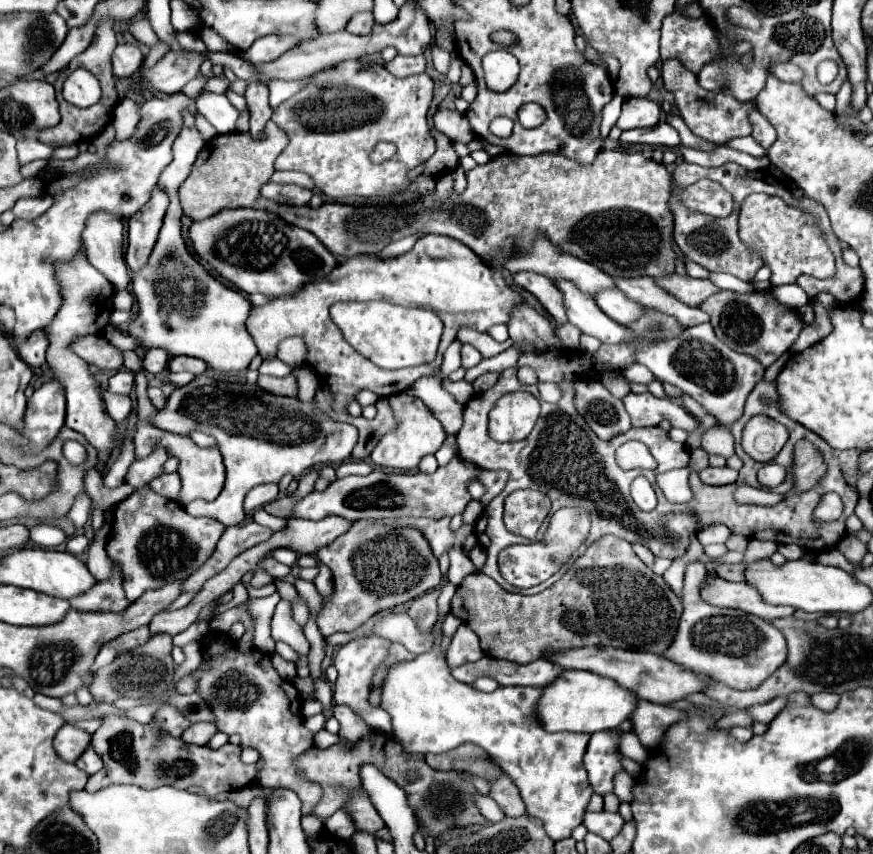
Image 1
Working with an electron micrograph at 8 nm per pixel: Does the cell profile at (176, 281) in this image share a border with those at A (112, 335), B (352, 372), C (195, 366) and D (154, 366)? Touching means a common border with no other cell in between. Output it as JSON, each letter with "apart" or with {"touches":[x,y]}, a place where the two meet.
{"A":{"touches":[132,338]},"B":{"touches":[249,333]},"C":{"touches":[194,357]},"D":{"touches":[163,350]}}

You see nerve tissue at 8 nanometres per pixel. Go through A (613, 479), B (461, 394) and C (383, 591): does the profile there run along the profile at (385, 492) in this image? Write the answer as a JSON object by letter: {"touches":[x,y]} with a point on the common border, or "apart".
{"A":{"touches":[469,462]},"B":"apart","C":{"touches":[364,518]}}

